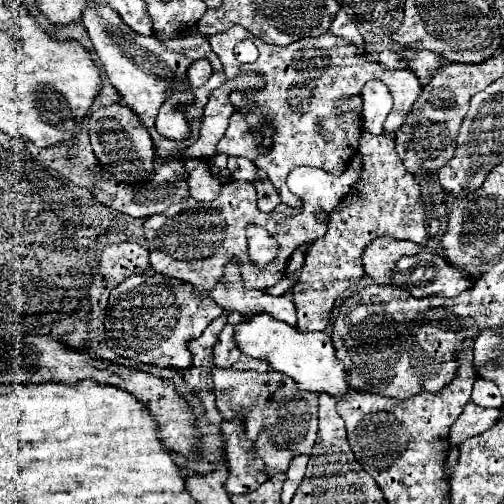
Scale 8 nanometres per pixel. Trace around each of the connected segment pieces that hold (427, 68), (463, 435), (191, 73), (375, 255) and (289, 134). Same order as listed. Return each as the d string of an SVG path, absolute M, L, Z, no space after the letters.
M404 48L404 50L398 50L398 52L404 56L406 66L420 78L422 84L432 78L432 74L436 72L436 68L438 68L440 62L442 62L440 56L436 56L434 52L428 52L428 50Z
M468 402L464 412L458 416L458 420L450 428L450 442L458 446L460 442L478 436L492 428L500 418L498 408L480 408L474 402Z
M196 60L188 68L188 82L192 86L202 86L212 76L212 66L208 60Z
M388 236L376 238L362 254L364 270L380 286L392 284L392 272L394 272L396 262L404 256L416 256L420 250L422 246L412 244L412 242L392 240Z
M232 26L230 30L210 36L208 40L212 50L218 54L228 80L242 72L258 72L264 76L266 86L262 90L244 94L240 94L240 90L234 90L230 92L230 102L238 110L244 110L244 106L250 108L250 124L256 124L260 114L274 118L276 136L272 150L264 156L258 156L256 166L268 174L284 204L300 208L302 198L294 196L288 190L288 174L296 166L322 168L330 174L342 174L346 170L352 154L356 154L358 150L362 124L360 116L354 112L336 114L336 102L348 94L346 90L356 90L356 94L360 94L362 84L366 84L368 80L384 80L384 70L388 68L368 58L366 52L360 54L360 50L352 46L352 42L344 42L344 38L330 32L316 38L300 38L284 48L270 46L266 42L260 42L258 38L252 38L260 52L260 58L254 64L240 64L234 58L234 46L242 38L252 38L252 34L248 34L248 30L244 30L242 26Z

